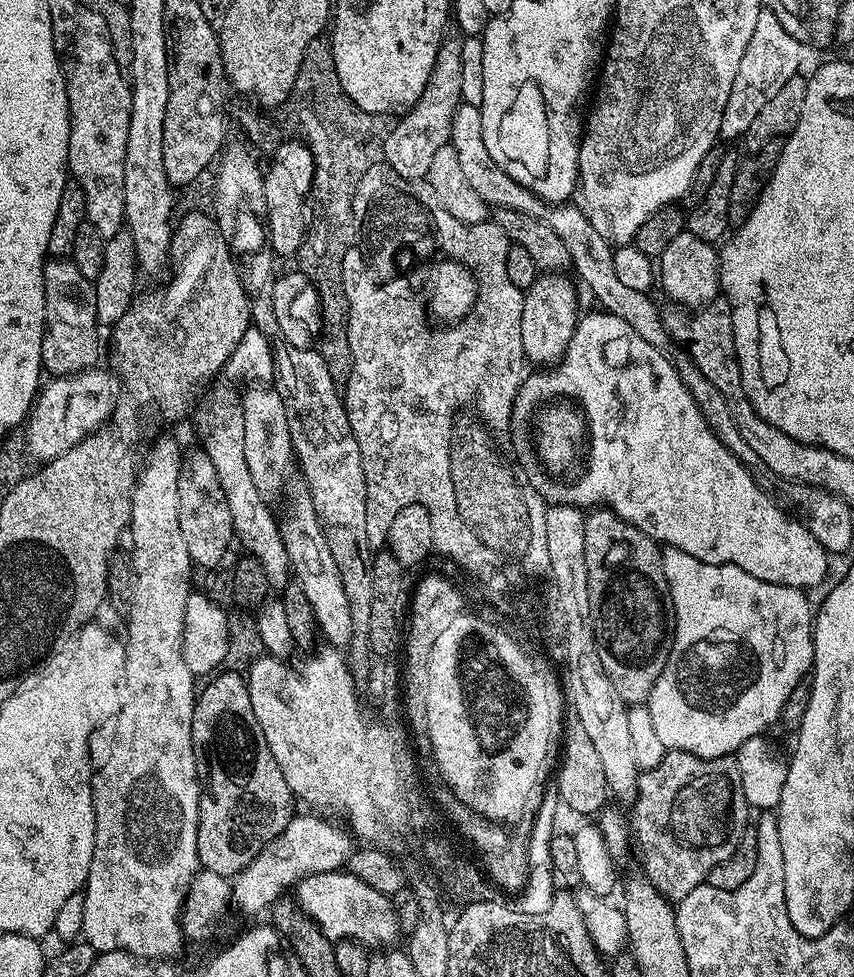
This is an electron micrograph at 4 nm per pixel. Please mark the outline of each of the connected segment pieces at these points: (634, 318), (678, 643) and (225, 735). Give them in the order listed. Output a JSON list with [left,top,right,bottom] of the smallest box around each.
[[450,102,666,345],[646,547,814,760],[192,670,294,878]]

